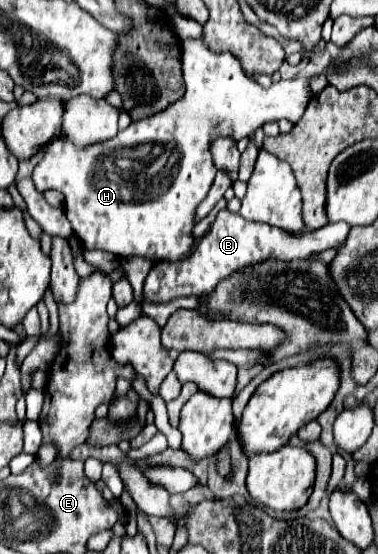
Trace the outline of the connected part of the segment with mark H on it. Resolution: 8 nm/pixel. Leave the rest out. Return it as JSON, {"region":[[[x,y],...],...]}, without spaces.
{"region":[[[186,38],[182,44],[182,70],[188,88],[184,98],[176,100],[158,114],[132,122],[126,130],[118,132],[116,138],[84,150],[64,138],[52,140],[44,158],[34,168],[32,180],[40,192],[54,188],[64,194],[66,216],[86,250],[106,250],[120,258],[142,256],[154,262],[188,258],[194,246],[192,230],[196,224],[196,206],[204,200],[204,196],[208,196],[216,176],[216,166],[212,164],[208,144],[216,136],[232,136],[234,140],[252,136],[256,128],[270,120],[286,118],[296,124],[314,96],[312,78],[296,76],[292,80],[274,82],[268,90],[264,90],[244,74],[236,56],[228,52],[216,54],[208,50],[204,42],[194,38]]]}

